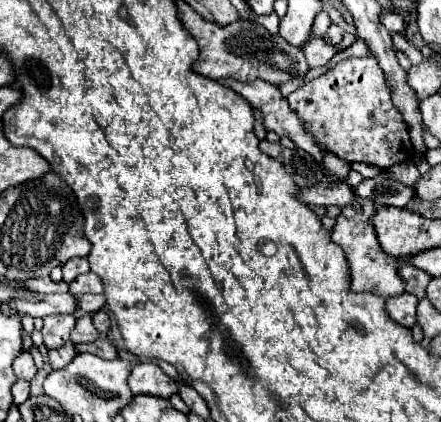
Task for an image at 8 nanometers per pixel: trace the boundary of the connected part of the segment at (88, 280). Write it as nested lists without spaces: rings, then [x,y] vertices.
[[[94,272],[80,274],[76,280],[70,282],[70,292],[72,294],[102,294],[102,282]]]

